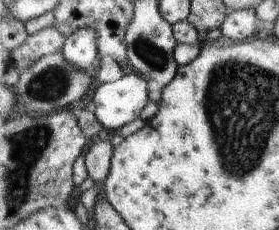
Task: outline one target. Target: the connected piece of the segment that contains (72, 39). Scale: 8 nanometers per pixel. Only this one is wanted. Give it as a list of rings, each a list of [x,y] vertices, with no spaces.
[[[86,26],[72,34],[66,42],[64,53],[77,70],[92,69],[94,61],[98,59],[100,32],[94,26]]]

